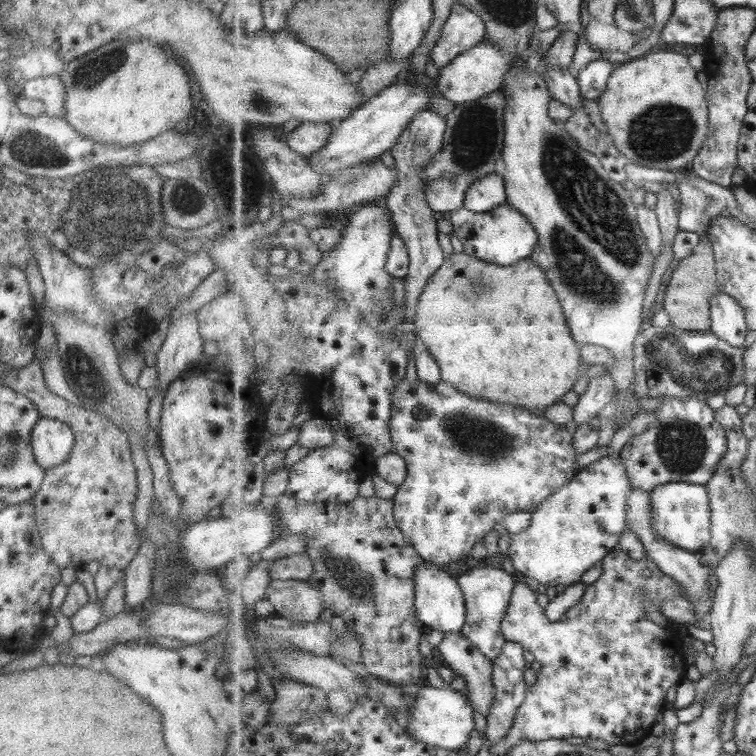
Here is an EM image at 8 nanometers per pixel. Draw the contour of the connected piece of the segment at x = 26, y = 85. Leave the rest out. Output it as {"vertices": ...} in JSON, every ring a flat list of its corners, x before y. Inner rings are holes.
{"vertices":[[58,75,34,77,19,84,21,96,45,105,45,114,61,117,64,113,64,92]]}

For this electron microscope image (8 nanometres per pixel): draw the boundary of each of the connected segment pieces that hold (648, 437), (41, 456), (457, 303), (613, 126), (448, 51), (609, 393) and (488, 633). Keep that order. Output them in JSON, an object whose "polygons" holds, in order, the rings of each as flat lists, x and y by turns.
{"polygons":[[[677,397,661,398,660,407,653,412,656,422,639,436,623,446,619,452,626,464,632,488,653,493,659,486,671,482,687,482,701,486,709,486,716,473,721,459,728,453,728,432,715,420,715,412,705,400,699,398,681,399]],[[46,417,37,420,29,436,34,461,45,469,65,462,73,443,73,432,69,427]],[[450,253,447,255,443,266,432,274,425,285,424,291,418,296,419,300,415,308,415,314,410,318,414,323,415,331,418,338,421,339,425,346,432,352,433,358,440,364,442,371,442,381,456,387,463,394,473,394,477,398,489,398,489,400,499,400,505,404,517,404,517,406,525,407,532,411,537,417,546,417,547,409,557,403,562,403,563,398,574,390,577,379,580,378,579,368,581,368,581,350,582,346,575,342,571,328,567,326,565,314,563,314,563,306,557,298,557,292,553,290,549,278,545,276,545,272,531,258,523,259,513,266,499,266,497,263,488,263,473,255,462,253]],[[672,50,644,55,633,62,618,64,608,82,608,89,598,101,601,117,613,135,616,147,630,161,649,168,685,171,701,153,710,133,707,91,697,78,689,57]],[[456,4,439,42,431,51,430,62,438,70,443,69,462,52,472,49,486,39,486,29,480,14,462,4]],[[607,371,603,376,591,380,587,388,580,396,579,403,574,406,574,422,578,426,588,423,593,418,598,419,603,412,608,411,608,405,617,390,617,383]],[[481,563,479,566,468,569,458,577,461,590,464,590,467,618,462,633,467,640,471,640,481,652,494,661,500,656,508,640,502,633,502,622,508,613,511,604,512,594,517,582,515,576,502,568,495,568,492,565]]]}

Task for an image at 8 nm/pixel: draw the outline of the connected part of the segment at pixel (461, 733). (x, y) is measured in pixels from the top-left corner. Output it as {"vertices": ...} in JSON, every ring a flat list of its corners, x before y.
{"vertices":[[422,684,416,695,416,701,408,714,408,733,419,742,429,746,437,746,448,751,464,750,467,747,472,732,475,731,473,706,469,699,448,688,439,689]]}

